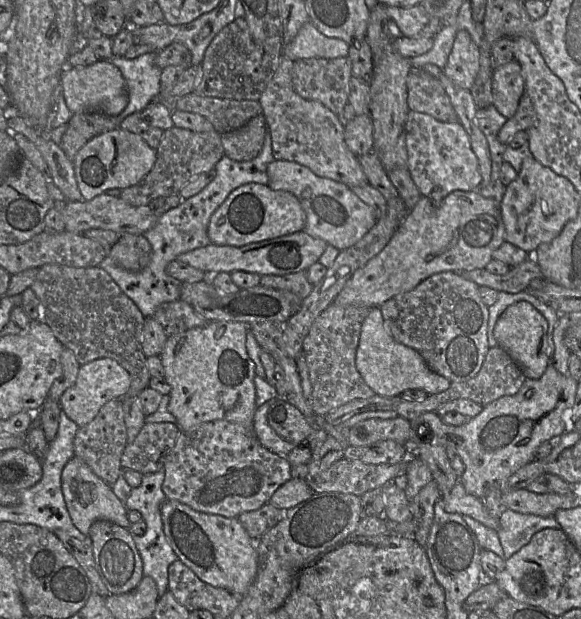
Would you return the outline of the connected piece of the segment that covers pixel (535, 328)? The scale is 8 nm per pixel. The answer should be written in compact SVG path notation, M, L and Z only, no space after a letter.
M526 301L509 306L499 317L494 328L494 336L499 346L510 355L528 379L539 379L552 363L548 355L547 333L547 319Z

